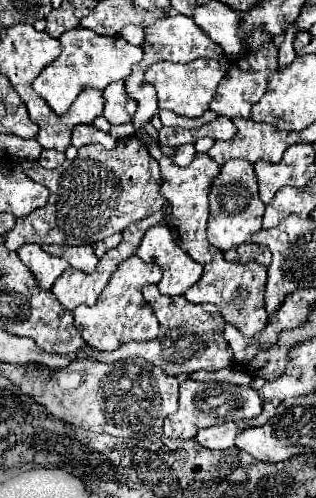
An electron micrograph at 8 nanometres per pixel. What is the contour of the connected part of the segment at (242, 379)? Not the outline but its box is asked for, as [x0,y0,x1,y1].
[188,367,251,385]

